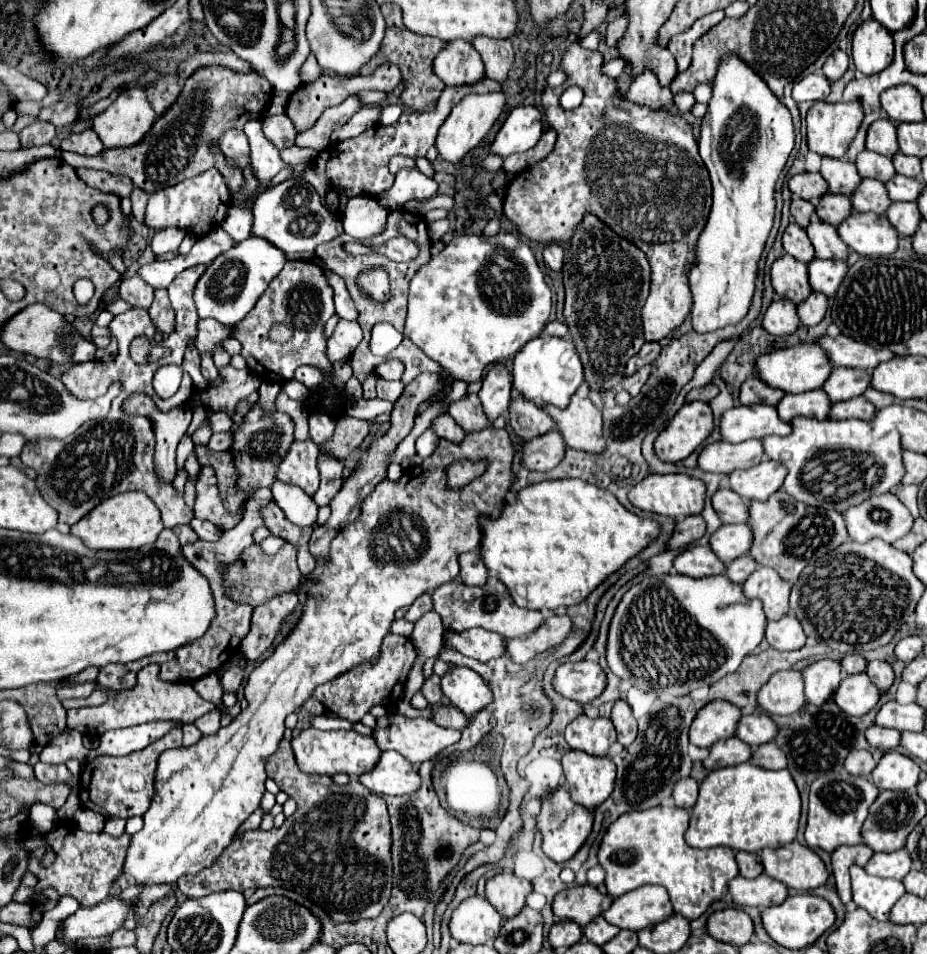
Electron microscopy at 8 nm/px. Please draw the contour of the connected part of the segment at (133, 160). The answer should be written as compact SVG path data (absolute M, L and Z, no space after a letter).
M204 67L186 79L178 101L154 123L150 135L142 143L126 149L106 149L96 157L80 157L68 151L60 151L60 157L74 169L90 167L130 177L134 187L152 193L214 167L214 155L208 143L218 141L226 129L242 129L248 119L262 117L270 97L272 89L268 87L268 81L254 73L236 73L226 67Z

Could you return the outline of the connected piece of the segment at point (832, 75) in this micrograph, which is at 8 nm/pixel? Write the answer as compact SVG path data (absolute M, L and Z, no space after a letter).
M834 51L828 59L826 59L826 63L824 63L824 75L828 77L828 81L838 81L844 73L846 73L846 69L848 69L848 55L844 53L844 51Z

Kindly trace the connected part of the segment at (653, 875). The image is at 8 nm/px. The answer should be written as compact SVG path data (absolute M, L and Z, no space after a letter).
M652 807L618 817L606 831L598 859L606 871L606 889L611 899L642 885L662 885L668 889L674 911L688 921L698 919L714 901L722 901L728 883L738 875L734 851L728 847L692 849L684 841L688 811L678 807Z

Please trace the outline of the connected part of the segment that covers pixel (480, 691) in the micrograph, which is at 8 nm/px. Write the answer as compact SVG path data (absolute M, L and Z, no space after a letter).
M454 667L452 673L442 677L442 691L452 701L452 705L468 717L488 707L494 699L482 677L468 667Z

